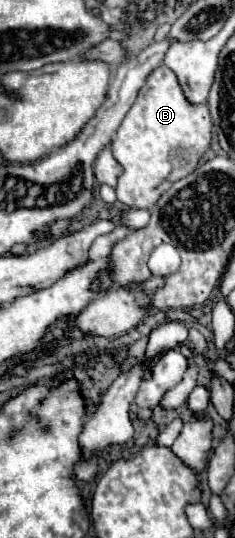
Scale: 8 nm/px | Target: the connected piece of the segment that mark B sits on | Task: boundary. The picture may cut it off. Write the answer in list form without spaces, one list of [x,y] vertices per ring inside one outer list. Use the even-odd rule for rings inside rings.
[[[166,66],[156,68],[150,74],[150,78],[146,80],[146,84],[142,86],[142,90],[138,92],[134,106],[122,120],[122,124],[116,132],[116,138],[112,140],[114,158],[124,168],[124,174],[118,178],[118,186],[116,186],[118,200],[122,204],[126,204],[128,208],[152,208],[158,202],[158,198],[162,196],[162,192],[166,192],[168,184],[172,184],[196,170],[202,156],[208,152],[210,144],[212,144],[212,120],[210,120],[208,106],[206,104],[190,104],[182,92],[174,72]]]

